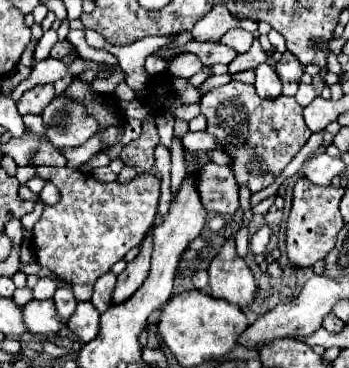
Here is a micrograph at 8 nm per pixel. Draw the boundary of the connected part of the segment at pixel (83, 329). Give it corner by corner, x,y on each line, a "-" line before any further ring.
90,301
78,303
74,315
68,321
68,331
74,333
82,343
88,343
96,337
100,325
100,313

